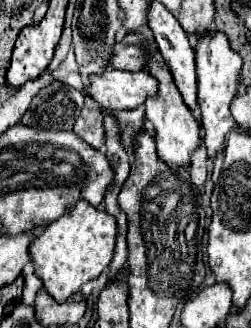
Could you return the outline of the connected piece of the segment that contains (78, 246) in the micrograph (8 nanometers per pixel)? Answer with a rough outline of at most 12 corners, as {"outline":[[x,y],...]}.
{"outline":[[80,199],[30,247],[58,303],[112,261],[116,217]]}

